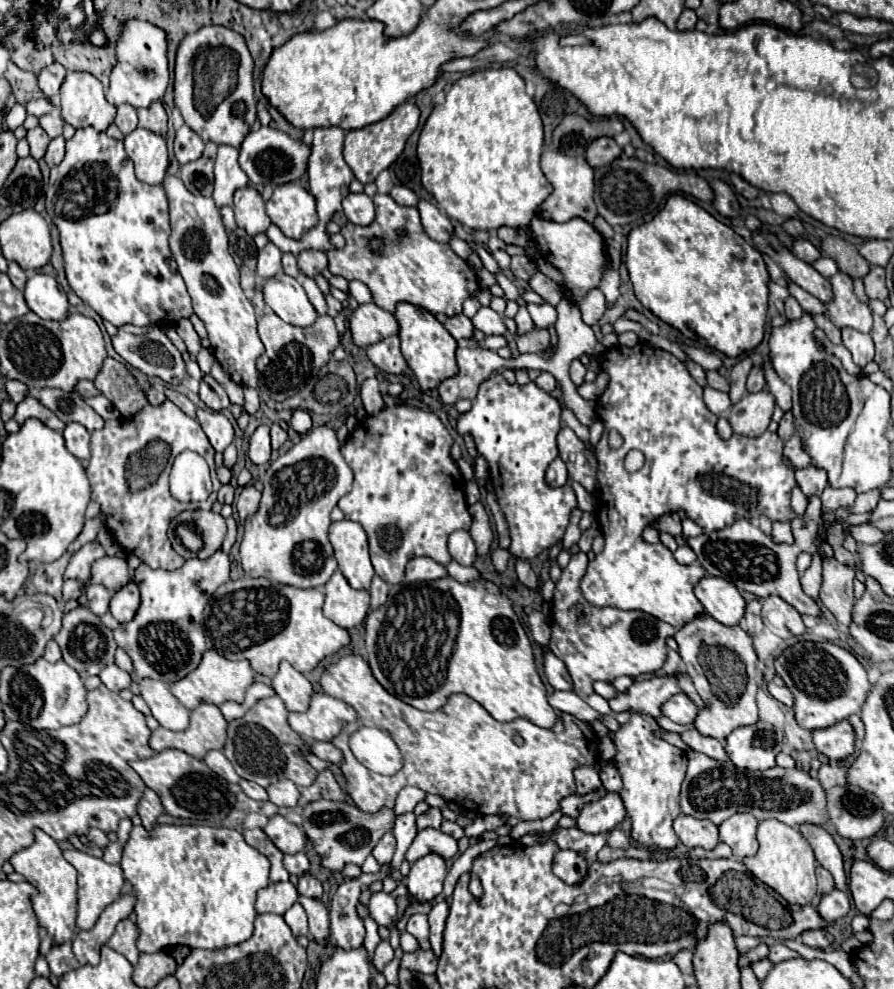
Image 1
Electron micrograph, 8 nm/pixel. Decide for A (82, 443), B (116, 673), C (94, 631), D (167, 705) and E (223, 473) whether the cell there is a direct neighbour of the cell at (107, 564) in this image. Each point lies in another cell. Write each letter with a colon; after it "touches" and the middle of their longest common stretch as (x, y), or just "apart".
A: apart
B: apart
C: apart
D: apart
E: apart

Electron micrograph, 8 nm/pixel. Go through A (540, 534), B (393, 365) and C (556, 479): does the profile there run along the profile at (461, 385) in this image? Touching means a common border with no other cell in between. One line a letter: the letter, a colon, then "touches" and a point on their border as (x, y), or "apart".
A: touches (483, 381)
B: apart
C: apart

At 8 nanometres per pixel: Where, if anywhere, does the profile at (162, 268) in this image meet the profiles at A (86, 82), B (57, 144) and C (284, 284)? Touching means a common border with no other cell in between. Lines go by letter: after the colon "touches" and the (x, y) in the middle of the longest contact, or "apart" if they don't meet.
A: touches (92, 127)
B: touches (63, 155)
C: apart

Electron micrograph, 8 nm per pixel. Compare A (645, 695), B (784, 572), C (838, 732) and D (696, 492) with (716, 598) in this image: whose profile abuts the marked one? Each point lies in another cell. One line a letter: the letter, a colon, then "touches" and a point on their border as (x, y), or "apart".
A: apart
B: touches (725, 580)
C: apart
D: touches (695, 593)

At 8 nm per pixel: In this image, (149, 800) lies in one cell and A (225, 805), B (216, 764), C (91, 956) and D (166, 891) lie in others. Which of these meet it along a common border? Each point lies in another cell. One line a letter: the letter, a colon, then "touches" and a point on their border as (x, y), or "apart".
A: touches (157, 796)
B: apart
C: apart
D: touches (147, 829)

